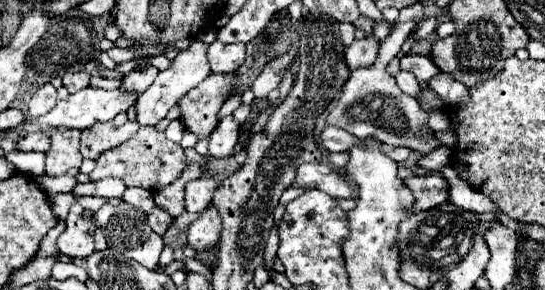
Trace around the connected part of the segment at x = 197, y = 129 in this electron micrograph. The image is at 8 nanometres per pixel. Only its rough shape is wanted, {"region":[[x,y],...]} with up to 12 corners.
{"region":[[209,75],[179,103],[199,139],[219,123],[235,75]]}

